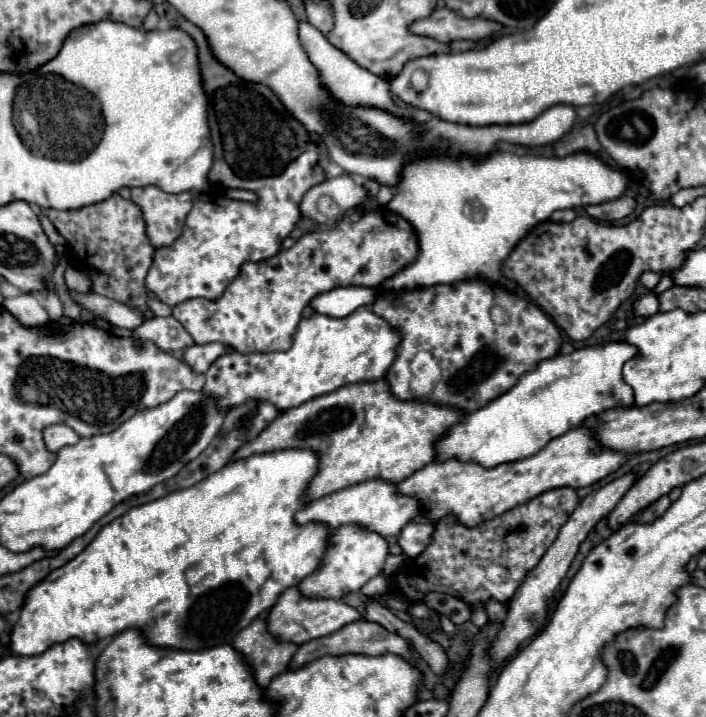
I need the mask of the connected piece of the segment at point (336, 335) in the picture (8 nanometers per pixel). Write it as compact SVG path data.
M358 307L344 319L314 313L300 321L288 351L222 355L206 371L204 391L214 395L222 409L242 405L248 399L260 399L286 411L314 397L332 393L342 385L382 379L396 359L400 341L400 331L388 325L388 321L378 317L370 307Z

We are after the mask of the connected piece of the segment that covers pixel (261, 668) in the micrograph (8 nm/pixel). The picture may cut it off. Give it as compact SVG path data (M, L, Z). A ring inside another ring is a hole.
M264 611L264 615L258 615L240 635L234 639L234 647L246 657L250 667L254 669L256 681L260 687L268 687L268 683L288 669L292 655L296 653L298 645L276 641L266 627L270 611Z

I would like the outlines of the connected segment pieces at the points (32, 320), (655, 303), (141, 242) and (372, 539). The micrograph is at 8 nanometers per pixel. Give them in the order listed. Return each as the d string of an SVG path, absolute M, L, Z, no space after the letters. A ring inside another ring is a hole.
M28 293L4 299L2 307L6 311L10 311L12 315L16 315L16 319L20 319L20 323L24 323L26 327L46 325L50 321L46 309L38 303L38 299L34 295L28 295Z
M648 293L644 297L640 297L636 303L634 303L634 313L636 315L642 315L642 317L650 317L658 311L660 307L660 301L658 301L658 295L654 293Z
M114 193L112 197L100 203L80 207L76 211L50 209L48 215L50 221L56 225L56 229L66 237L70 251L82 260L84 269L87 271L85 273L94 279L94 293L138 307L142 309L146 319L154 317L154 313L146 305L144 279L152 265L152 257L156 249L148 241L142 211L134 201L122 199L118 193Z
M350 523L338 527L330 537L330 547L322 559L322 565L300 581L300 591L308 597L332 597L340 599L346 593L356 593L364 583L382 573L388 557L388 541L376 531L364 531L364 527L352 527Z

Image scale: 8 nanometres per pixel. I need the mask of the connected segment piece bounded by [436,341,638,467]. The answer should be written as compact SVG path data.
M606 341L600 345L590 345L576 349L568 355L556 355L552 359L544 359L534 371L524 373L520 381L500 395L498 399L490 401L482 409L468 413L460 423L456 423L438 443L436 443L436 461L444 461L456 457L460 461L476 461L482 467L496 467L500 463L518 461L524 457L534 455L542 447L546 447L552 439L564 435L566 431L580 427L584 419L592 415L600 415L608 409L618 407L632 407L634 405L634 391L622 379L622 367L628 359L636 357L638 349L626 341Z

